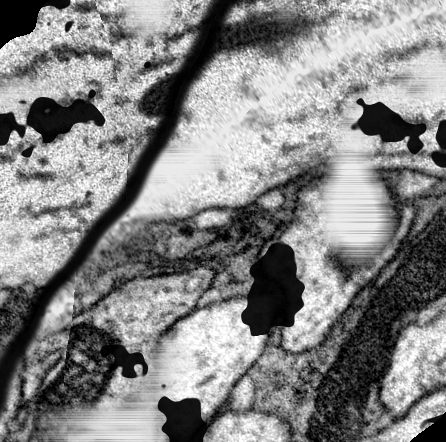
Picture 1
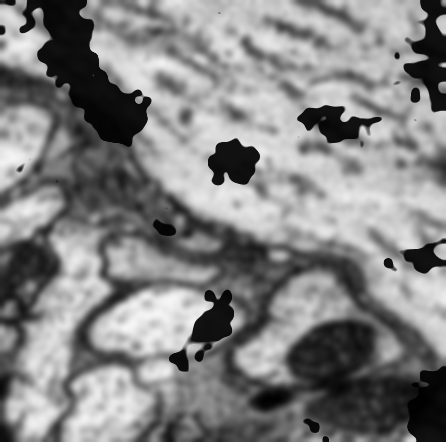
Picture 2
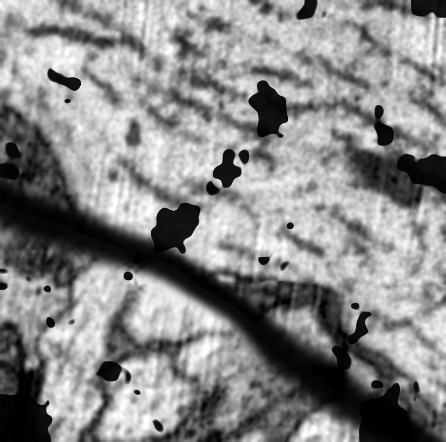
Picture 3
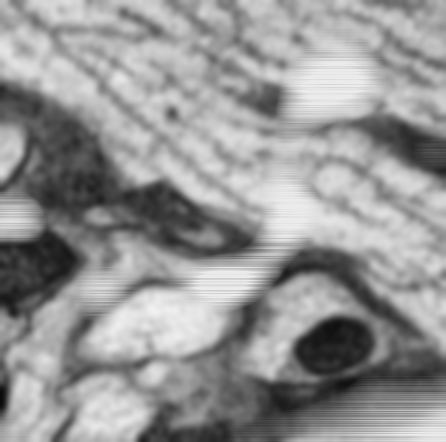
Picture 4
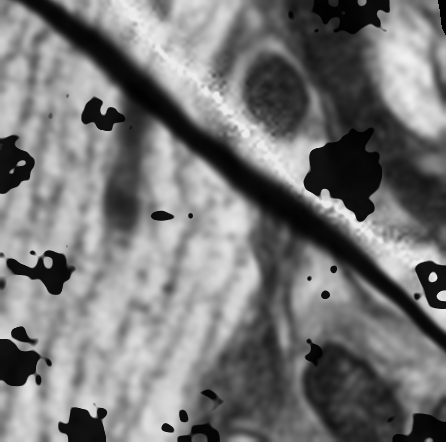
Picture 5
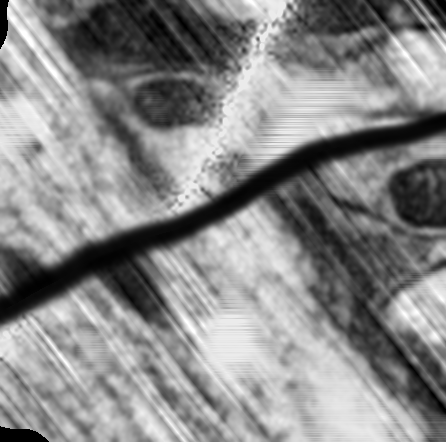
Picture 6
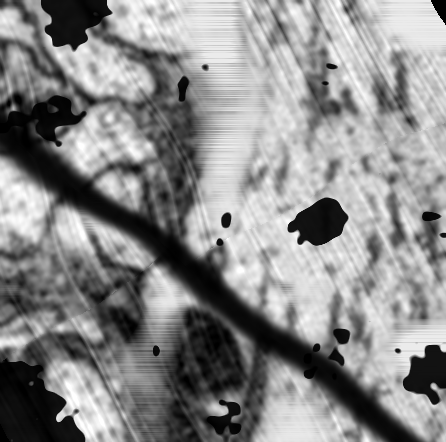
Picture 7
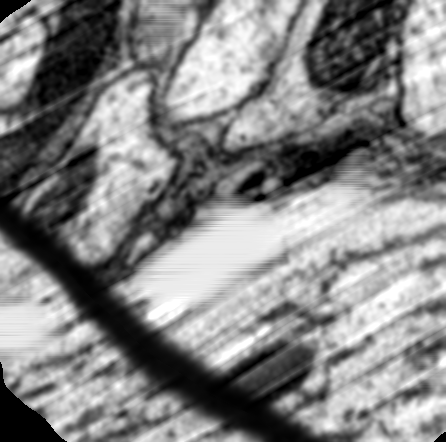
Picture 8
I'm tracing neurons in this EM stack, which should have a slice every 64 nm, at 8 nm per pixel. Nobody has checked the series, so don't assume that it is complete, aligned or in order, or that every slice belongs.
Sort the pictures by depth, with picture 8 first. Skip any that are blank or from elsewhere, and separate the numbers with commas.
8, 1, 6, 5, 4, 3, 2, 7

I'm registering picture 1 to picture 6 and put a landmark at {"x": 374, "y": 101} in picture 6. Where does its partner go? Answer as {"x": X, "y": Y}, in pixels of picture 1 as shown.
{"x": 252, "y": 376}

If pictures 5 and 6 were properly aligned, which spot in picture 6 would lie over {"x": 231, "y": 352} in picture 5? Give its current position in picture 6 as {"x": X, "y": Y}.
{"x": 312, "y": 280}

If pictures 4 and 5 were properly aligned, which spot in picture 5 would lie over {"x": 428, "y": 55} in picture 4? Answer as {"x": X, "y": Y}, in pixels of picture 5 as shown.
{"x": 29, "y": 70}

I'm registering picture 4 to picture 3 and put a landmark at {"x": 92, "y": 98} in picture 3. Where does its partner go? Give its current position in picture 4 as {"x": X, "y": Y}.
{"x": 125, "y": 86}

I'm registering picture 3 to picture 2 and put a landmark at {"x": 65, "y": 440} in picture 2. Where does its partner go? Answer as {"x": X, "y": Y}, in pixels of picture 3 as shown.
{"x": 107, "y": 431}

